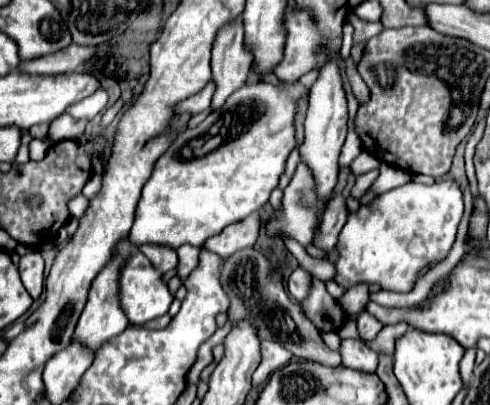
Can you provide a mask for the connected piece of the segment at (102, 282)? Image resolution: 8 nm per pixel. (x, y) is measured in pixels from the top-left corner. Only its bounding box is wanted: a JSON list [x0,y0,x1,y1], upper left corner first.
[73,239,131,353]

